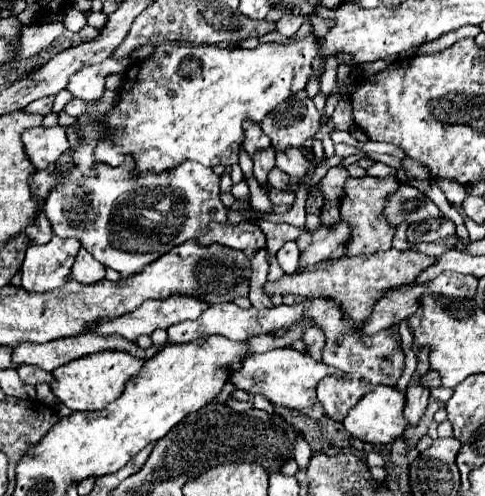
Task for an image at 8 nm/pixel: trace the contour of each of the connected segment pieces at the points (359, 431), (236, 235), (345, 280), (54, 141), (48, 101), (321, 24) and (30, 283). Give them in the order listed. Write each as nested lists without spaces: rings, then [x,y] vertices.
[[[376,387],[364,399],[360,399],[356,407],[350,409],[342,425],[352,437],[358,437],[364,443],[372,443],[372,445],[394,443],[408,425],[404,417],[404,405],[406,405],[406,397],[396,387]]]
[[[212,223],[212,231],[208,235],[196,235],[196,241],[200,247],[210,247],[212,243],[240,249],[252,259],[252,255],[266,245],[266,237],[258,223],[246,223],[246,225],[224,225],[224,223]]]
[[[414,247],[406,249],[406,251],[398,251],[398,249],[388,249],[388,251],[380,251],[374,255],[360,255],[360,257],[340,257],[340,259],[328,259],[322,263],[316,263],[312,267],[306,269],[298,269],[290,275],[284,275],[282,279],[274,281],[274,283],[266,283],[264,291],[266,295],[302,295],[306,299],[310,297],[332,297],[334,301],[338,301],[342,305],[342,311],[356,319],[356,321],[364,321],[368,319],[368,315],[372,315],[372,307],[392,289],[400,287],[400,285],[408,285],[414,283],[416,277],[420,275],[420,271],[424,271],[426,267],[430,267],[430,263],[436,263],[436,257],[424,255],[420,251],[416,251]]]
[[[34,127],[22,133],[22,145],[36,169],[46,169],[68,149],[64,127]]]
[[[44,97],[44,99],[32,101],[26,107],[26,111],[28,113],[38,113],[38,115],[48,115],[48,113],[52,113],[52,105],[54,105],[54,97]]]
[[[316,15],[310,17],[310,23],[312,23],[312,35],[314,35],[316,43],[322,43],[322,39],[326,37],[326,33],[334,27],[334,21],[332,21],[332,19],[316,17]]]
[[[52,237],[46,245],[30,245],[22,265],[22,287],[30,293],[44,293],[62,287],[72,275],[72,263],[80,241]]]

